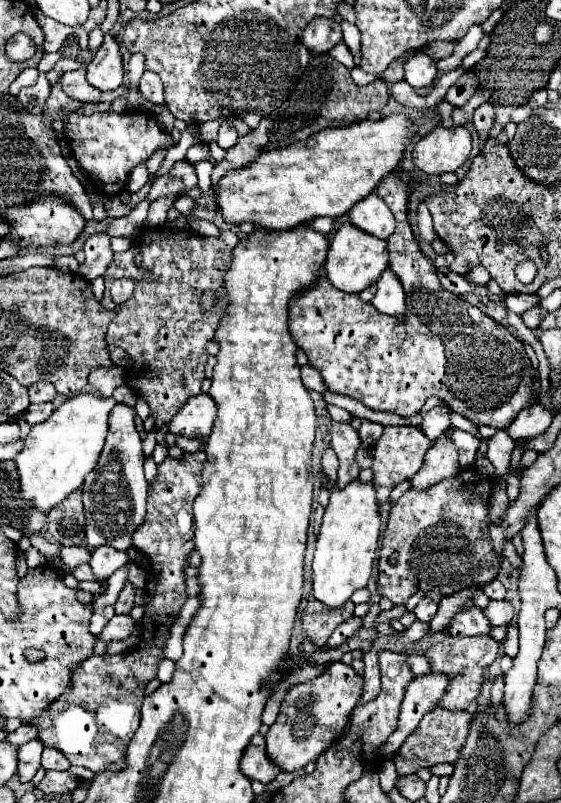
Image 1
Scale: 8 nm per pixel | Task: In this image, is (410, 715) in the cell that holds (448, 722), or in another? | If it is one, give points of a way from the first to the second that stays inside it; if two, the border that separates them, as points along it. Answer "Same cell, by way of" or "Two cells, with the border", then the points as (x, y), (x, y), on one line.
Two cells, with the border (391, 759), (401, 748), (405, 739), (417, 729), (421, 719), (437, 706)

